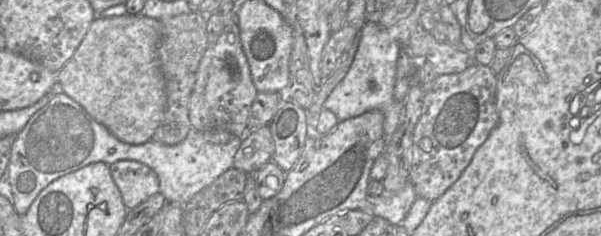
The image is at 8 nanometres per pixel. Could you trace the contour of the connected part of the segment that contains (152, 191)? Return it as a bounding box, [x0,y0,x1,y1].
[109,160,160,210]

